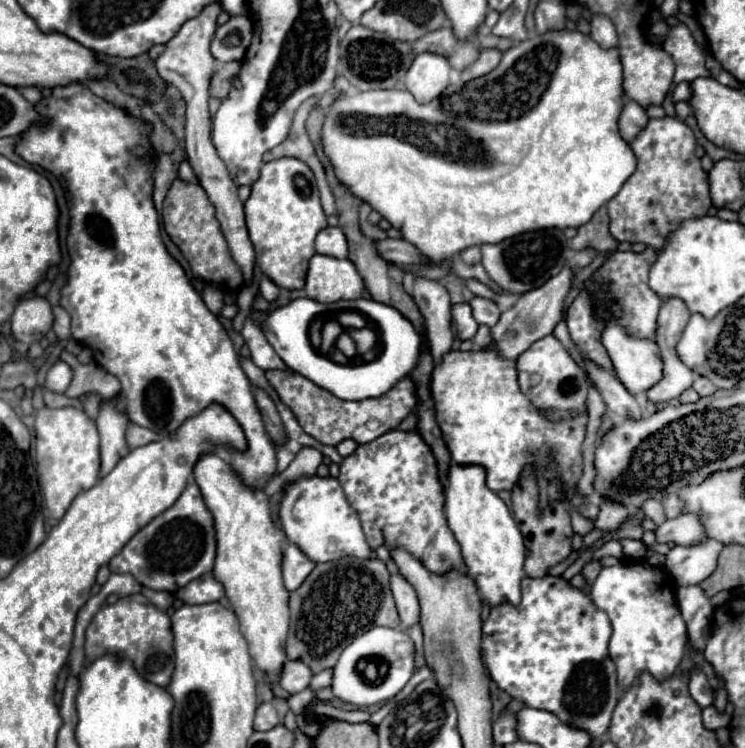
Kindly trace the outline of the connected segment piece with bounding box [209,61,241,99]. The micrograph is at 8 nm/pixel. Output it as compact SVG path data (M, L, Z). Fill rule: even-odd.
M231 61L231 63L225 63L217 69L217 73L211 77L211 89L209 93L213 97L219 97L223 99L229 89L231 89L231 77L239 75L239 69L241 69L241 61Z

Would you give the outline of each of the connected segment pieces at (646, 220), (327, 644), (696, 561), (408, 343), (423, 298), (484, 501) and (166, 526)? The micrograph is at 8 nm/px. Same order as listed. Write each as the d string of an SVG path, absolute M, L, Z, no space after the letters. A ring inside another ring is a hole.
M675 117L649 119L629 145L637 157L637 169L607 203L609 233L619 243L643 243L659 249L673 227L685 219L707 215L713 207L709 177L695 155L697 143L693 131Z
M339 559L315 565L309 577L303 581L299 589L289 595L289 609L291 609L291 623L289 623L289 637L287 637L287 659L303 661L313 675L325 669L331 669L341 651L361 633L375 625L385 627L399 627L399 613L395 609L395 601L389 589L389 571L381 559Z
M707 539L693 547L677 545L667 553L665 567L677 585L697 585L715 571L721 549L723 543L715 539Z
M303 297L303 299L293 299L289 305L269 311L269 313L263 313L263 311L251 307L251 319L261 327L265 339L271 343L275 353L285 361L285 365L289 369L301 373L315 385L319 385L319 387L327 389L329 393L333 393L335 397L347 399L347 401L379 397L385 391L389 391L401 377L409 375L411 369L417 365L419 353L421 353L421 343L423 343L421 335L415 331L411 321L407 321L397 309L383 305L383 303L375 303L373 299L357 299L357 301L341 301L335 305L323 305L309 297ZM347 307L351 307L351 311L357 311L357 313L369 317L371 321L375 321L375 325L379 327L379 333L381 333L381 347L383 347L381 355L383 357L375 357L367 363L341 365L341 363L335 363L333 359L319 355L313 349L311 335L309 335L311 321L321 313L347 309Z
M415 277L411 287L411 297L415 299L427 327L429 349L435 363L451 349L451 301L447 289L439 281L425 277Z
M451 465L445 485L445 517L449 529L461 545L467 573L477 583L481 601L489 607L497 607L501 603L517 607L517 603L521 603L521 579L525 577L523 535L507 505L495 491L487 489L483 467Z
M189 479L181 497L167 511L157 515L149 525L135 533L135 537L109 561L113 573L129 573L137 583L157 591L175 593L193 579L209 575L215 559L215 529L213 517L203 503L201 491Z

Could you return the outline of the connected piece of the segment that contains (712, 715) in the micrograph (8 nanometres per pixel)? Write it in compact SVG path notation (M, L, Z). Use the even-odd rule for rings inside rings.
M709 705L707 709L703 709L703 725L711 731L719 729L719 727L727 727L729 725L729 717L727 715L719 715L717 709L713 705Z

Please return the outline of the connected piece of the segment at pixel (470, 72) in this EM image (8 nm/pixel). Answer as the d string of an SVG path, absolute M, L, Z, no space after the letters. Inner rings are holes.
M483 49L479 59L461 73L461 81L467 83L469 79L477 79L481 75L487 75L489 71L493 71L499 65L499 61L501 61L501 53L499 51L495 51L495 49Z

